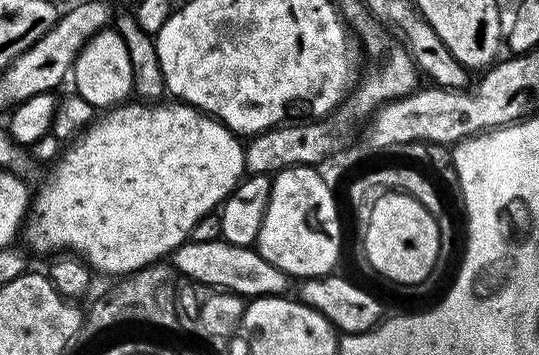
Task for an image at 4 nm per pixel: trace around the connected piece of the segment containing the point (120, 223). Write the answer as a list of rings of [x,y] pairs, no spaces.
[[[123,102],[118,104],[115,107],[111,107],[107,109],[103,114],[97,115],[94,120],[82,132],[79,133],[67,145],[69,147],[65,150],[64,153],[60,156],[60,161],[57,162],[56,165],[52,168],[52,173],[48,176],[48,181],[45,182],[44,185],[41,186],[40,189],[35,189],[34,195],[30,200],[30,211],[26,217],[26,223],[22,228],[22,240],[24,236],[24,240],[29,244],[30,247],[33,248],[36,252],[52,252],[51,254],[59,253],[61,250],[71,250],[75,255],[83,258],[97,273],[107,274],[112,278],[119,278],[122,276],[127,276],[130,272],[137,272],[140,268],[145,268],[147,264],[154,264],[160,261],[163,261],[165,258],[171,257],[172,253],[176,251],[176,249],[180,248],[186,241],[191,237],[192,231],[194,230],[194,226],[198,222],[198,218],[202,218],[203,216],[207,216],[209,214],[215,213],[217,209],[223,205],[224,201],[227,200],[228,195],[236,189],[237,184],[240,183],[242,177],[245,175],[246,169],[244,166],[244,150],[245,145],[243,143],[239,144],[237,133],[234,133],[226,127],[225,124],[220,123],[219,120],[203,113],[198,108],[192,107],[190,104],[185,104],[183,102],[171,102],[172,104],[164,104],[165,102],[135,102],[136,104],[132,104],[133,102]]]

